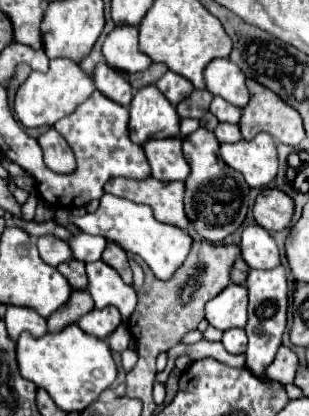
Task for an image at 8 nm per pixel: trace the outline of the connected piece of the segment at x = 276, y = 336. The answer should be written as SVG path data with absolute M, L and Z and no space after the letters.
M283 266L273 270L249 270L247 274L247 292L249 292L249 306L247 306L247 326L245 332L249 336L249 346L245 352L245 368L249 368L257 378L267 380L265 368L273 362L277 348L281 346L281 336L287 326L287 278Z

